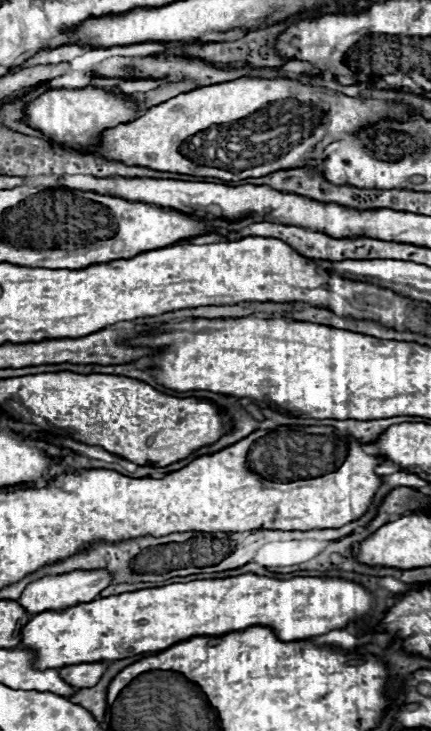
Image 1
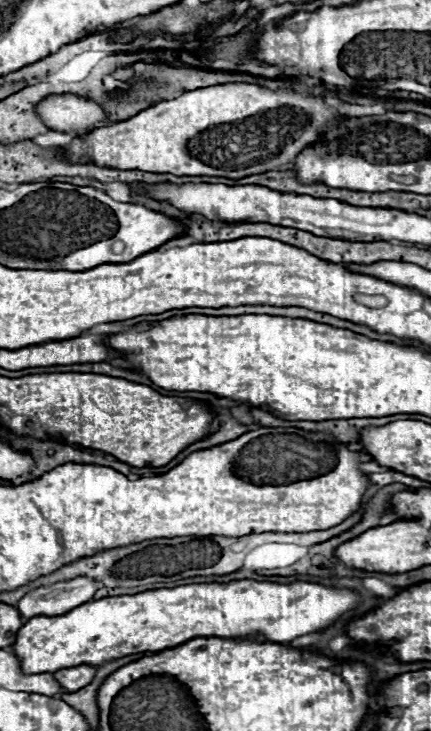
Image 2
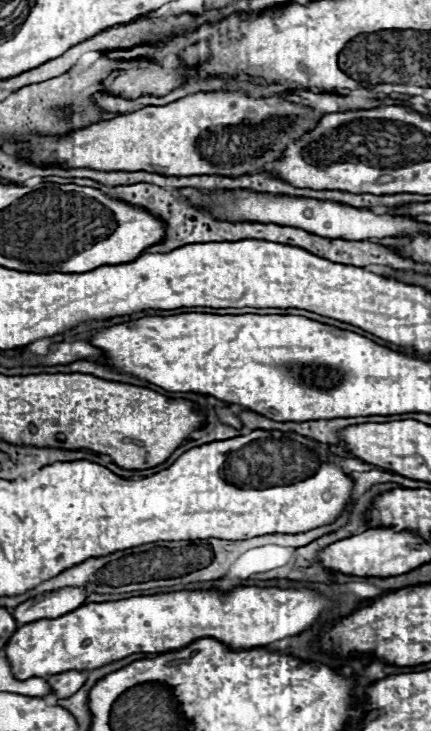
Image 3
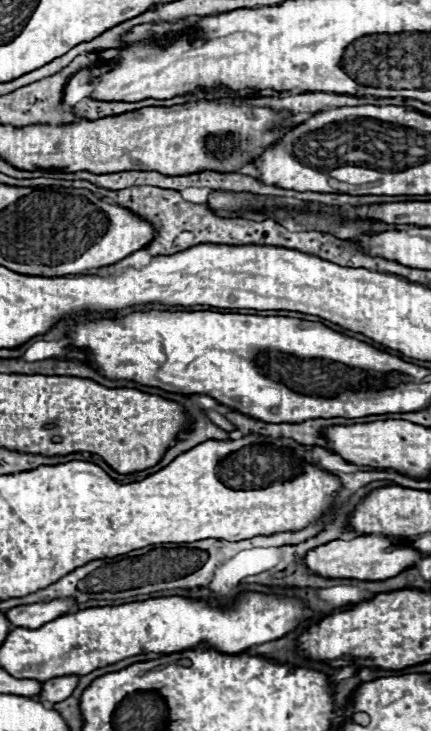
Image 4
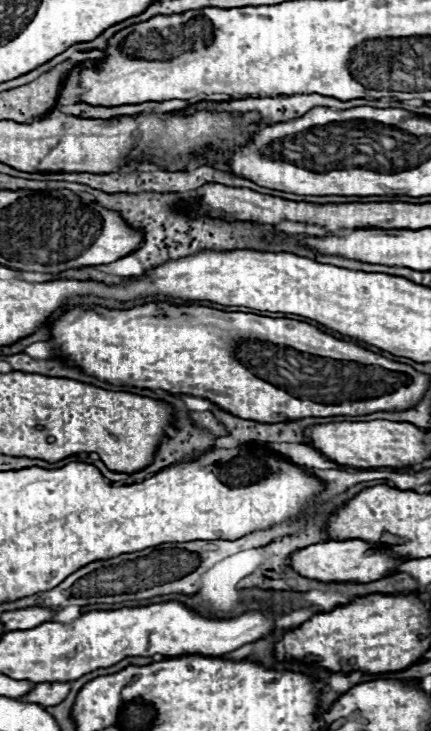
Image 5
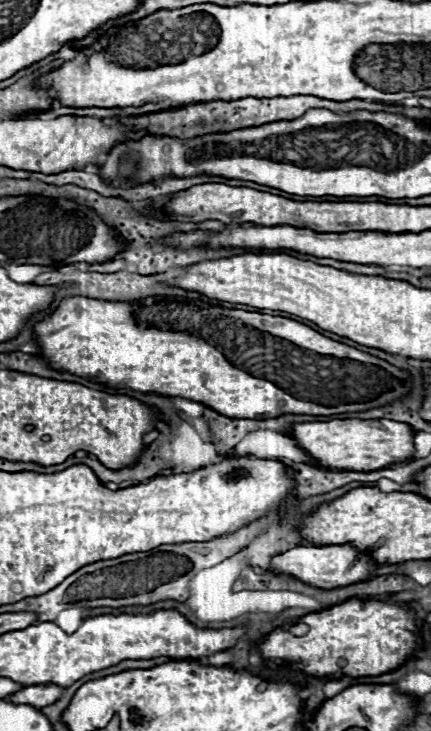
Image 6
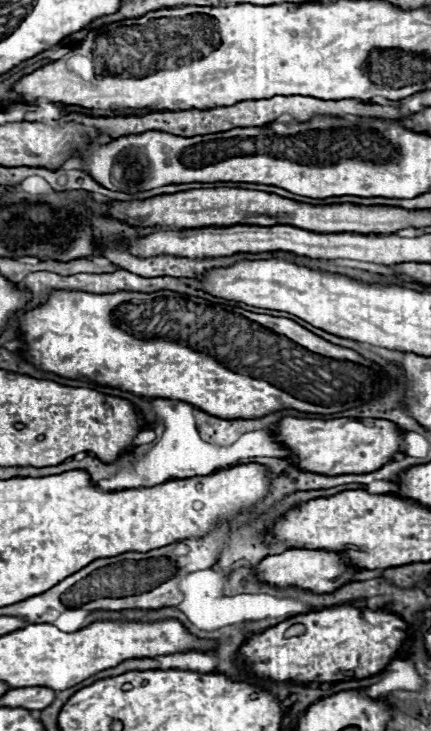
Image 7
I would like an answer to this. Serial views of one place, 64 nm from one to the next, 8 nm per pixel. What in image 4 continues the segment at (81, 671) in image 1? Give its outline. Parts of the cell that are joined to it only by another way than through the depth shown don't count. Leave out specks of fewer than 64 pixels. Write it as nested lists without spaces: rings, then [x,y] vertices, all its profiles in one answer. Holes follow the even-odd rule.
[[[60,676],[60,678],[50,678],[42,684],[42,694],[38,696],[38,700],[48,700],[48,702],[62,702],[66,700],[74,688],[78,686],[80,676]]]

